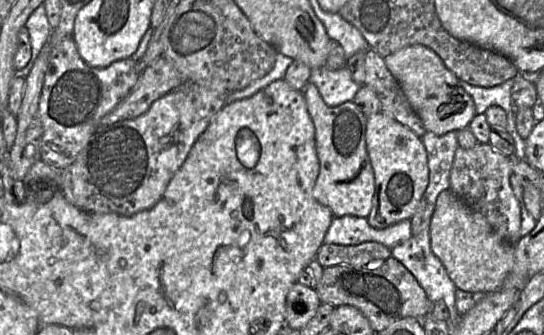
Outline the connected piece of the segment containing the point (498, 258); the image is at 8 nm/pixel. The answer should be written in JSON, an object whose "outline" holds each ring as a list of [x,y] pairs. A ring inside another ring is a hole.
{"outline":[[[450,189],[443,190],[436,198],[430,245],[457,289],[466,292],[491,293],[500,289],[514,265],[515,244],[497,234],[480,212]]]}

